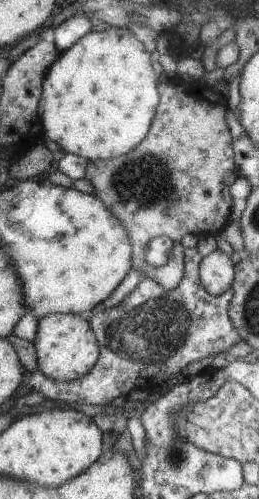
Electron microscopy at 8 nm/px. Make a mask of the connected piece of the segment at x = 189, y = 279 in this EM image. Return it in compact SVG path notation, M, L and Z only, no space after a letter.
M196 248L184 249L183 274L177 286L165 290L152 278L144 277L120 303L90 316L99 354L88 373L72 381L56 381L36 369L25 375L23 387L54 402L109 405L116 397L127 397L132 389L160 386L173 376L179 377L188 363L218 355L238 343L240 336L227 314L232 288L211 296L199 280L200 260Z

